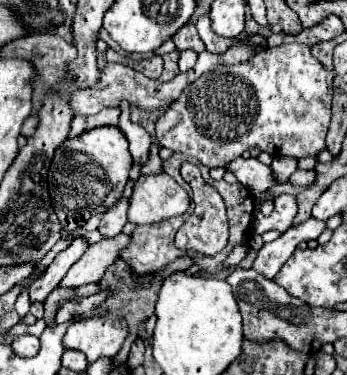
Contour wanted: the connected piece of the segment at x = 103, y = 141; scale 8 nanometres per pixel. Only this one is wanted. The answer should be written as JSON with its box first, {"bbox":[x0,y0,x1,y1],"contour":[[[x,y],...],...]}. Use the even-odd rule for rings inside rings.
{"bbox":[48,126,132,230],"contour":[[[100,126],[76,138],[64,140],[56,150],[48,170],[48,190],[54,202],[54,212],[64,230],[76,230],[100,208],[112,206],[122,196],[132,168],[128,140],[118,126]]]}

